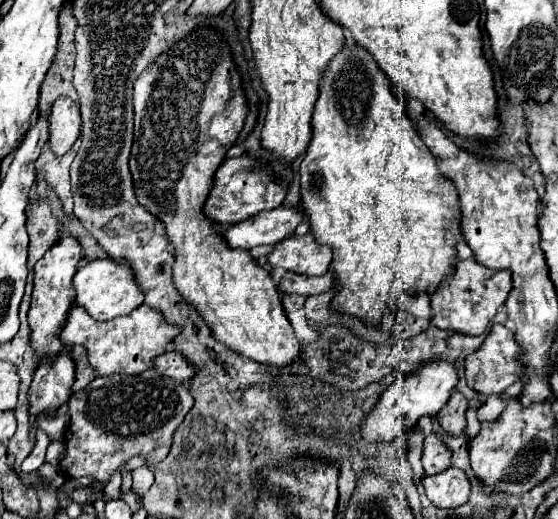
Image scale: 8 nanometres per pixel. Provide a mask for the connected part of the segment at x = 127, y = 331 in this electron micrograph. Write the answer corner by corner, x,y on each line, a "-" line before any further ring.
74,306
68,314
68,320
60,332
60,340
64,348
70,346
84,346
88,354
90,366
96,370
100,376
110,376
110,374
140,374
148,368
152,368
152,360
160,354
164,354
166,344
170,342
172,336
176,336
180,330
176,326
166,324
162,314
156,314
148,306
140,306
128,316
120,316
108,322
98,322
90,318
84,308

